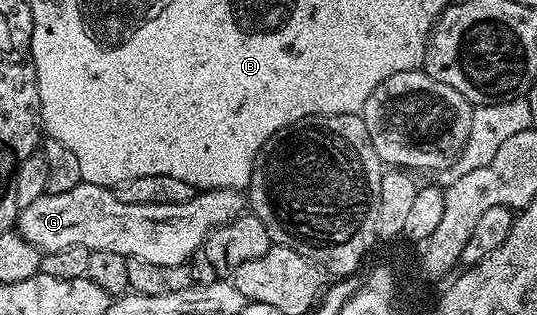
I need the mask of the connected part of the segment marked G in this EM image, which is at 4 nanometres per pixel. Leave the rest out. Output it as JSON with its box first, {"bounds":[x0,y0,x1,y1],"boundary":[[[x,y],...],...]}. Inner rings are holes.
{"bounds":[16,181,247,265],"boundary":[[[86,181],[71,187],[71,191],[62,193],[45,193],[35,203],[23,207],[17,214],[16,232],[27,243],[40,249],[42,254],[59,251],[63,247],[87,247],[91,251],[115,251],[126,259],[136,259],[160,265],[181,265],[189,260],[204,246],[213,230],[241,216],[247,201],[236,189],[206,189],[194,192],[191,199],[183,203],[147,203],[133,205],[127,199],[116,197],[112,188],[92,185]]]}

